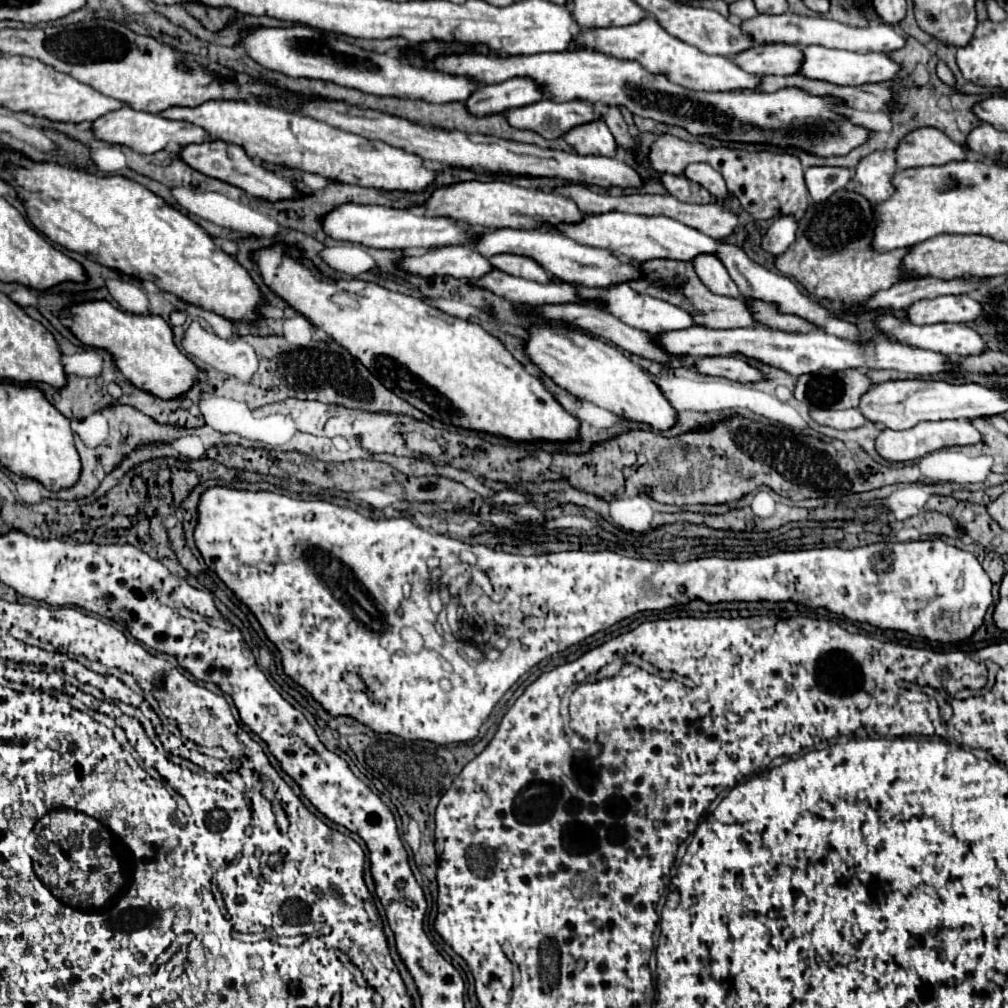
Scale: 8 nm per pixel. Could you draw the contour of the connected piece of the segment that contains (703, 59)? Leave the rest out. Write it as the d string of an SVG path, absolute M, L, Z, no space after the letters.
M655 17L643 19L643 23L627 25L627 27L607 27L607 29L591 29L575 35L575 41L583 47L591 47L599 53L609 53L617 59L633 59L643 63L651 73L665 73L673 83L697 89L697 91L745 91L757 89L761 83L759 75L751 75L743 71L731 57L707 55L693 45L669 35Z

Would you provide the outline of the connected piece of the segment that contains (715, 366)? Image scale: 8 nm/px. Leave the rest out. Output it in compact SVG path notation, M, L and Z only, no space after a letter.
M701 357L699 367L695 367L701 375L725 377L731 381L765 381L765 373L743 359L737 357Z

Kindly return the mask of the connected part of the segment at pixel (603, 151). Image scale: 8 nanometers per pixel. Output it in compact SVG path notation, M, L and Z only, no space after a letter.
M595 119L569 129L563 139L581 155L607 155L615 153L615 139L603 119Z

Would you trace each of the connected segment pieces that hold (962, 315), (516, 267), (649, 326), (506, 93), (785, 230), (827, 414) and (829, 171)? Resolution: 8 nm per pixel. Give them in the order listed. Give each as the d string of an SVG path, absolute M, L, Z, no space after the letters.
M943 295L935 299L923 299L907 309L911 323L971 323L983 313L983 303L969 295Z
M493 255L491 263L495 263L495 267L499 271L507 271L509 275L515 277L523 277L529 281L537 281L537 283L551 283L553 277L531 257L523 257L523 255Z
M623 283L623 287L611 287L611 291L591 291L587 287L579 287L583 291L583 295L603 295L603 299L607 299L607 311L611 311L611 315L615 315L619 321L627 323L629 327L639 327L641 331L647 331L651 335L661 335L661 333L669 333L669 331L681 331L681 329L689 329L695 323L693 315L687 313L685 309L671 305L667 301L649 297L649 295L641 295L637 291L633 291L627 283Z
M511 77L503 83L483 85L471 99L467 99L467 109L475 115L503 113L511 107L525 107L537 103L545 97L545 89L531 77Z
M789 215L775 219L775 223L769 227L761 241L761 249L771 255L781 255L787 251L787 247L795 241L795 229L797 221Z
M843 409L843 411L811 411L811 417L819 425L827 425L833 429L859 429L869 423L867 417L859 409Z
M809 167L805 169L805 183L815 203L829 199L835 191L843 189L851 171L841 167Z

